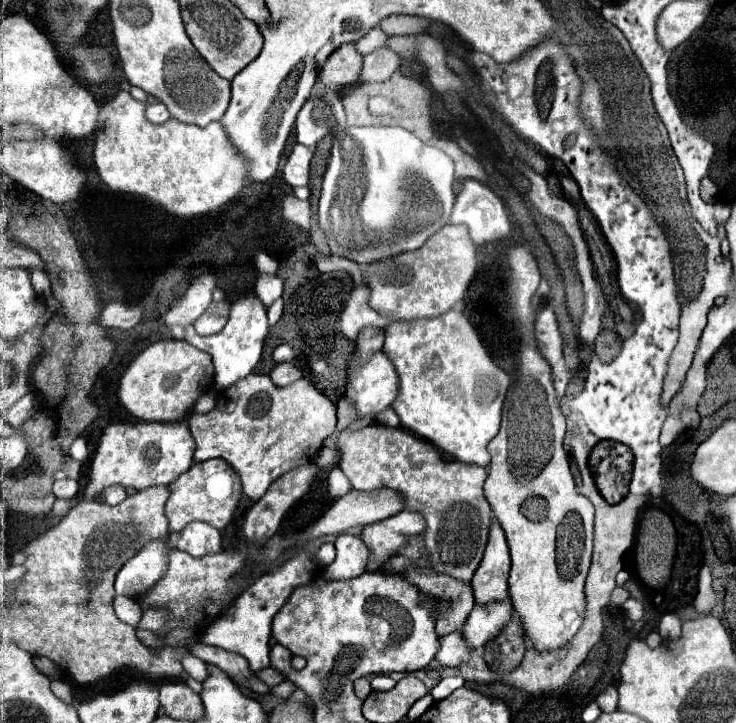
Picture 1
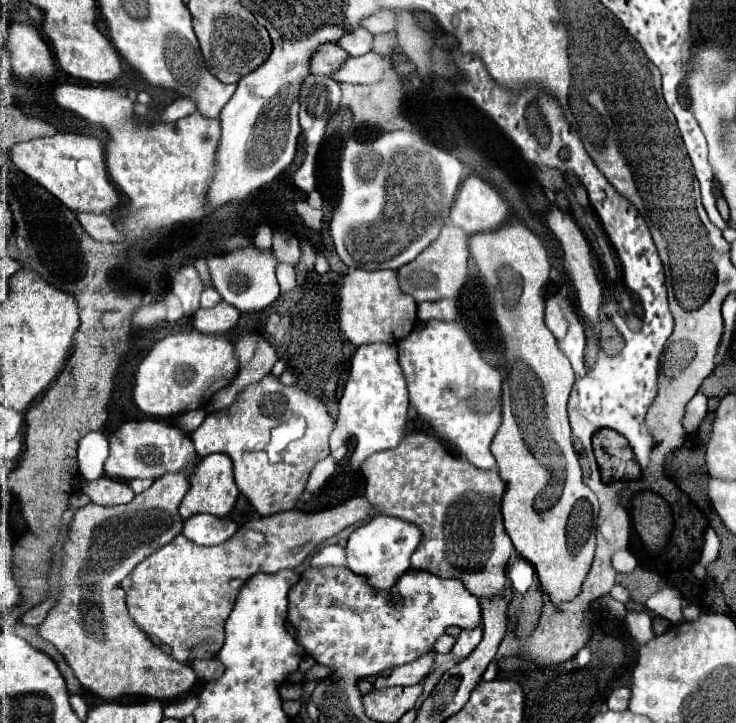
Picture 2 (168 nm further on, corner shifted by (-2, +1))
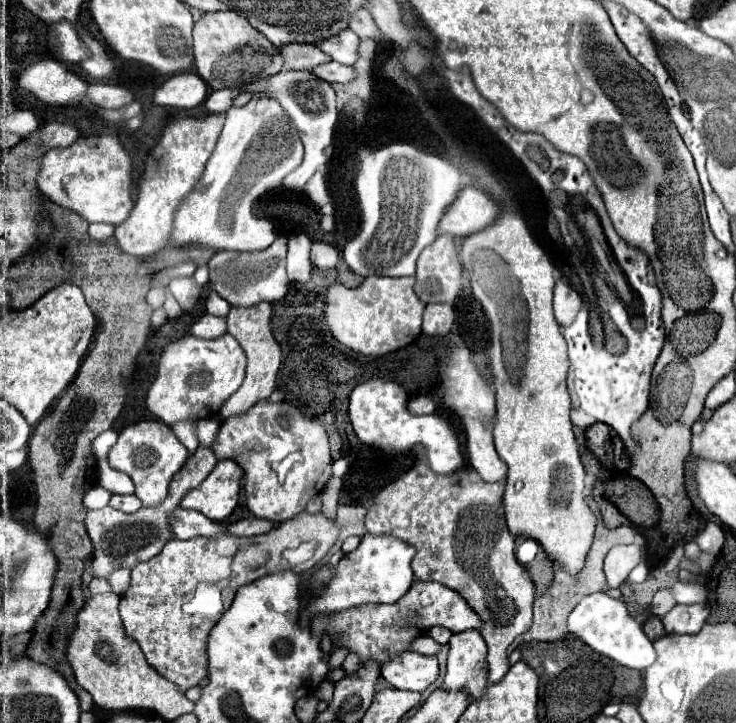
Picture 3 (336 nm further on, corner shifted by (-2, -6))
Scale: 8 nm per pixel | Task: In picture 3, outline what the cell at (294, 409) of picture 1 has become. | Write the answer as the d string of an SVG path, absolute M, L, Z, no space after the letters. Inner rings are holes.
M260 400L244 414L222 420L220 430L210 446L218 460L234 460L244 472L244 492L248 510L270 522L284 522L306 510L306 502L320 494L326 480L332 476L332 456L328 446L326 426L314 418L304 416L296 406L288 402ZM298 452L302 460L294 462L284 482L278 480L276 464L288 454Z

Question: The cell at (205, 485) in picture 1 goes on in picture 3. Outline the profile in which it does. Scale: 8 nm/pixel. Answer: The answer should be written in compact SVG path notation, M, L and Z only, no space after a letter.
M220 460L216 462L208 478L196 490L190 490L184 496L184 502L180 502L180 506L184 506L186 510L202 512L210 520L222 522L238 504L240 478L242 470L236 462Z

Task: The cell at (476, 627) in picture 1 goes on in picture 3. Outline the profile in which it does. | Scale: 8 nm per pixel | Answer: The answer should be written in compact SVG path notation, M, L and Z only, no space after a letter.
M470 630L452 634L444 676L444 688L450 692L466 690L472 698L478 698L486 690L488 664L486 664L486 642L480 632Z

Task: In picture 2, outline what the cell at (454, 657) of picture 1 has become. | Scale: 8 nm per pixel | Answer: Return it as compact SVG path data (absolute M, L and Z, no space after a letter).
M440 635L438 641L434 643L434 651L436 651L436 653L450 653L452 647L454 647L454 643L456 643L454 637L450 637L450 635Z

